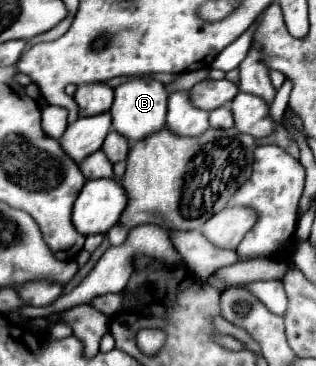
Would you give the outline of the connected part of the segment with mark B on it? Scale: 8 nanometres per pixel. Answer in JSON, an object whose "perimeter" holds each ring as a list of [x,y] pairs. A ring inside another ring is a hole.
{"perimeter":[[[134,76],[128,82],[114,88],[114,104],[110,108],[112,128],[118,134],[126,136],[130,142],[142,140],[166,126],[166,102],[168,102],[166,84],[150,76]]]}

